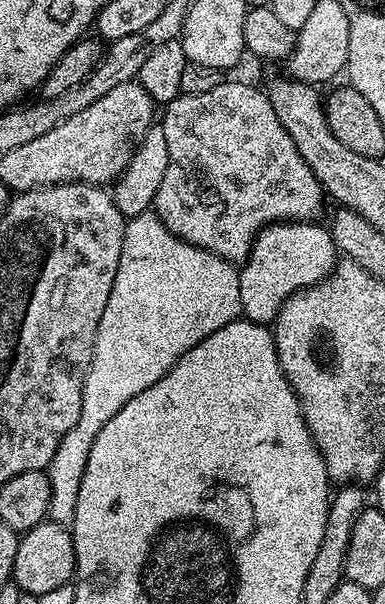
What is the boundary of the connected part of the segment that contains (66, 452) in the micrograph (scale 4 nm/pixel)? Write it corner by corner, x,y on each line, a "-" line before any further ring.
148,210
127,220
113,294
109,294
109,302
105,302
93,362
83,383
81,418
77,418
77,426
61,438
57,454
53,454
51,464
45,469
51,489
49,516
54,523
67,526
75,516
77,490
81,490
85,462
89,462
89,450
93,450
93,442
97,434
101,434
101,426
105,426
105,422
109,422
109,418
113,418
113,414
117,414
129,398
137,398
141,390
149,390
153,382
160,380
185,353
193,350
193,346
209,338
213,330
221,330
221,326
229,326
229,322
242,316
239,268
232,261
177,238
159,221
154,211

